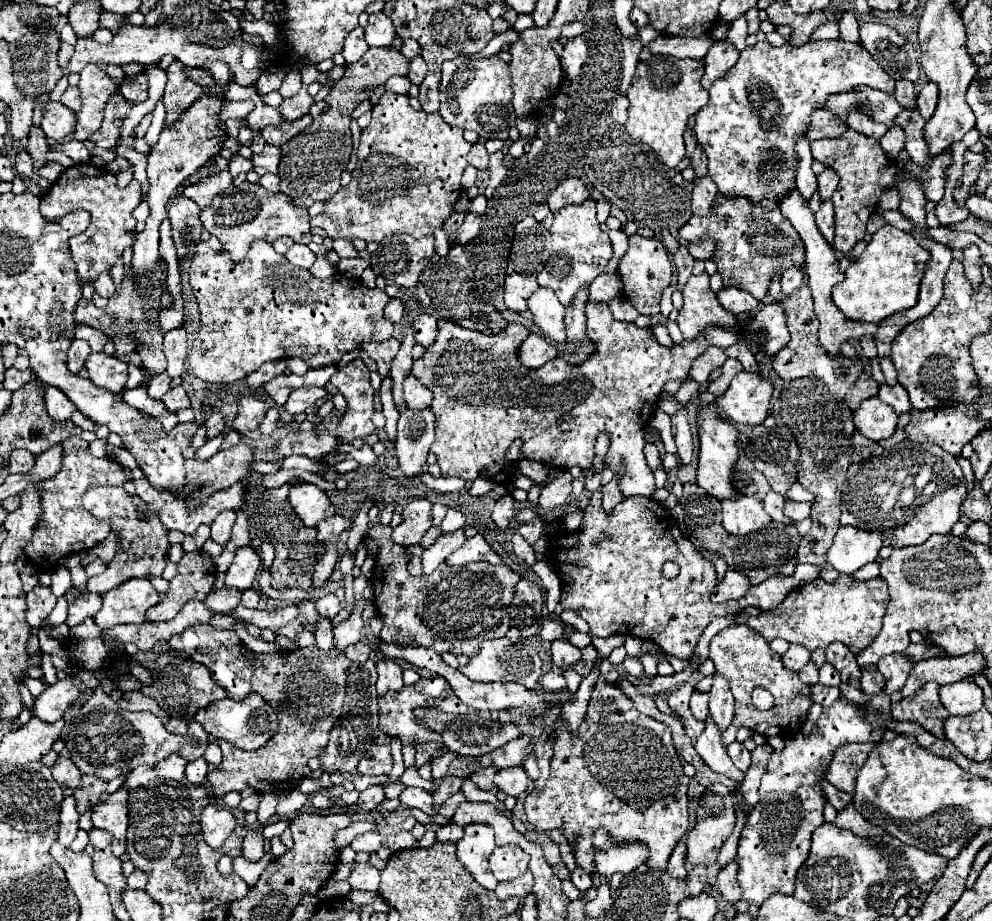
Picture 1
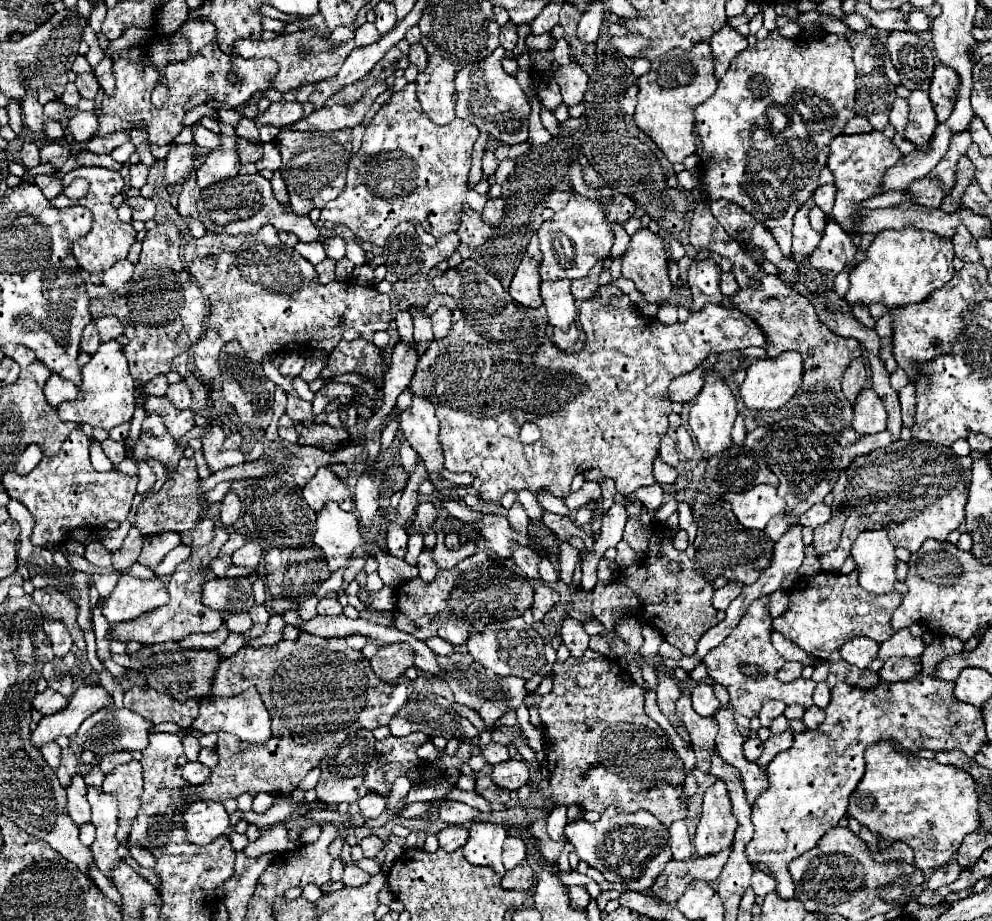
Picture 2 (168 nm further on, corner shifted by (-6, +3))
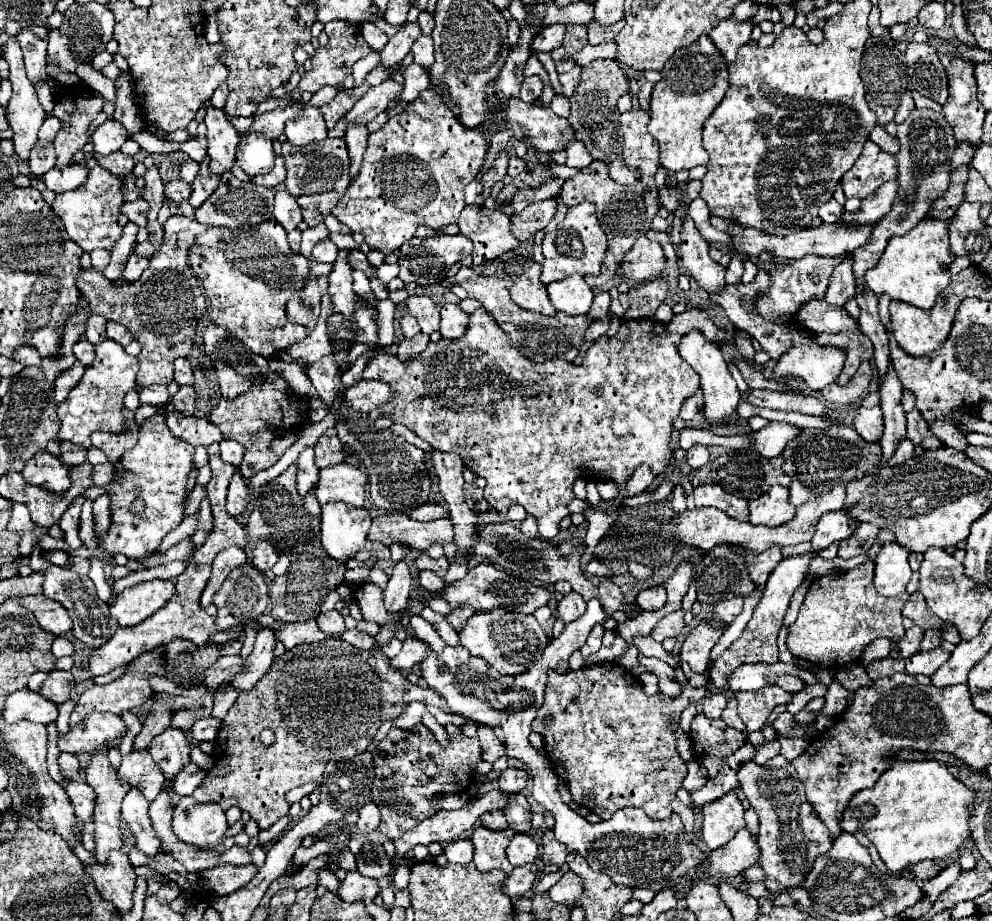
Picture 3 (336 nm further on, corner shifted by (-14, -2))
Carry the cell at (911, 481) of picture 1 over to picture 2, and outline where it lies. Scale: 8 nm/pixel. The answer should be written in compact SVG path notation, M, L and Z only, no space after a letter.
M915 438L891 442L853 460L847 468L849 484L845 488L851 514L845 522L839 548L821 556L821 568L839 570L849 556L855 536L863 530L887 530L891 544L903 546L909 552L917 552L927 538L945 540L965 518L971 464L971 456L963 458L947 446Z

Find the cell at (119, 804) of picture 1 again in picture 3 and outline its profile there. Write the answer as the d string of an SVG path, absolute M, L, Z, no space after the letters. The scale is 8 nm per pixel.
M147 749L143 751L131 751L123 757L121 767L117 769L119 777L129 781L129 785L139 785L141 793L153 801L157 793L163 789L165 777L159 765L153 761L151 753Z

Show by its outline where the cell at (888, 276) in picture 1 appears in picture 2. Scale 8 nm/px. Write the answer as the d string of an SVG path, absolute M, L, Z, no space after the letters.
M905 228L901 232L897 230L883 230L875 236L873 244L867 250L867 256L861 264L857 264L851 272L851 286L845 294L845 302L847 304L861 304L861 306L871 306L881 302L887 308L901 308L907 304L915 304L915 302L923 302L933 290L945 286L951 276L953 276L953 244L951 240L937 236L933 232L927 230L913 230L913 228Z

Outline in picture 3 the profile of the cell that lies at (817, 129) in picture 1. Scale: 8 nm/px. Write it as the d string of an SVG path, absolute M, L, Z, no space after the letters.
M875 127L873 131L871 131L871 135L869 135L869 139L873 141L873 143L877 143L883 151L887 151L887 153L891 153L891 155L895 155L897 151L899 151L899 141L897 141L897 137L893 137L893 135L889 135L883 127Z

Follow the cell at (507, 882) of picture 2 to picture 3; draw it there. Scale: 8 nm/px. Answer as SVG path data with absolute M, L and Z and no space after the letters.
M535 863L515 867L515 869L507 875L507 879L503 881L503 893L509 895L509 897L525 895L525 893L533 887L533 883L535 883L535 879L537 879L537 873L539 873L539 869L537 869Z

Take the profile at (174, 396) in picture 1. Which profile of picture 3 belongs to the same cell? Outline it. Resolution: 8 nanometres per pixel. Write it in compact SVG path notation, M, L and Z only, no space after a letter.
M181 387L179 393L171 399L171 405L175 411L179 411L181 415L189 417L193 415L193 409L195 409L195 389L193 387Z

